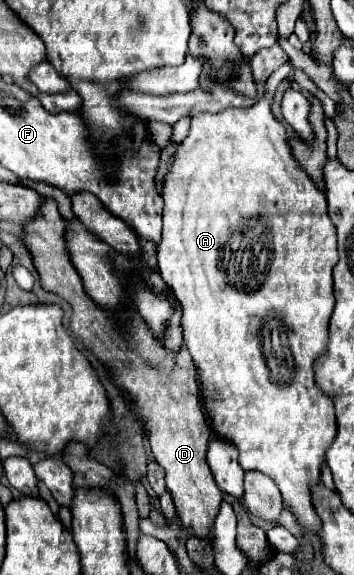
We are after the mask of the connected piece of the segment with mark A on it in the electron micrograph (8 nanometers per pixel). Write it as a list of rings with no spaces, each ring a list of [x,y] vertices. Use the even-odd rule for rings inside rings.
[[[290,61],[279,67],[266,82],[266,93],[261,101],[257,101],[253,107],[247,109],[225,109],[219,113],[199,113],[191,117],[191,127],[187,137],[177,145],[175,161],[165,173],[163,179],[163,235],[157,245],[157,265],[163,281],[173,289],[175,297],[183,305],[183,335],[185,345],[191,351],[197,371],[199,371],[199,391],[203,399],[203,407],[207,411],[207,417],[211,421],[211,427],[219,439],[225,439],[235,443],[239,451],[239,465],[249,471],[257,469],[265,475],[269,475],[275,485],[279,487],[283,495],[283,503],[289,505],[293,515],[297,517],[299,525],[305,531],[317,533],[319,529],[319,517],[311,503],[311,485],[319,481],[321,465],[325,461],[325,451],[335,439],[335,413],[333,413],[333,401],[327,397],[315,383],[313,363],[315,359],[325,351],[327,345],[327,327],[329,317],[333,313],[333,277],[331,269],[337,263],[337,239],[335,239],[335,227],[327,213],[327,197],[323,191],[317,189],[317,185],[307,177],[303,169],[299,169],[295,157],[291,155],[291,147],[287,143],[285,127],[273,117],[271,113],[271,99],[279,83],[288,76],[292,69]]]

